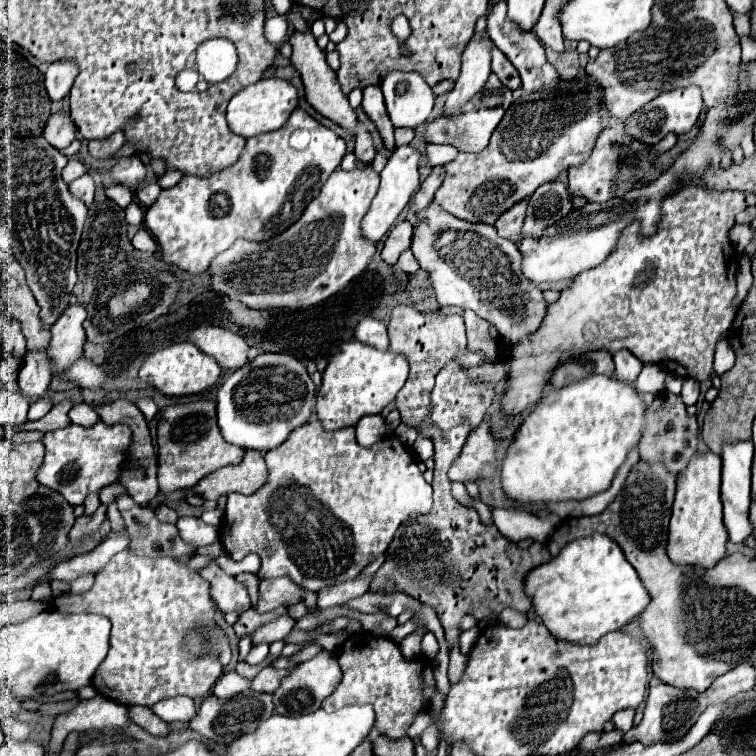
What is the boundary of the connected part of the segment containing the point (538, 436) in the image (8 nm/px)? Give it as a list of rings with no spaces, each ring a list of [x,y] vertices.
[[[589,376],[567,388],[553,390],[533,408],[523,420],[513,444],[507,450],[501,470],[503,490],[509,498],[519,502],[563,502],[563,500],[585,500],[607,490],[627,460],[629,452],[639,444],[645,426],[645,402],[633,384],[609,376]]]

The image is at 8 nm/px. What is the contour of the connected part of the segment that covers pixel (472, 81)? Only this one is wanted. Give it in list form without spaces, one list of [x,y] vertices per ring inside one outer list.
[[[475,36],[467,50],[463,52],[463,64],[461,64],[461,76],[455,82],[455,88],[449,92],[447,102],[443,106],[443,114],[457,118],[457,112],[465,108],[467,100],[481,92],[483,84],[487,82],[491,74],[491,54],[489,54],[489,38],[487,36]]]

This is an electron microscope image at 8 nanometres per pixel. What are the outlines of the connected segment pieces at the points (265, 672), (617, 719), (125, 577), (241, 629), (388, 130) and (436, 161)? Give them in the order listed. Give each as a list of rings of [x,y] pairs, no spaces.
[[[265,666],[265,668],[251,680],[251,688],[257,690],[257,692],[273,694],[285,674],[289,674],[289,670],[275,670],[275,668],[271,668],[271,666]]]
[[[627,708],[627,710],[621,710],[621,712],[617,712],[617,714],[613,716],[613,722],[615,722],[615,726],[617,726],[619,730],[627,732],[627,730],[633,726],[633,718],[635,718],[635,710]]]
[[[123,550],[115,554],[107,566],[103,566],[95,574],[95,584],[91,590],[83,594],[61,594],[49,602],[49,608],[55,608],[63,614],[77,614],[77,612],[95,612],[111,620],[111,648],[107,658],[101,662],[99,670],[93,676],[93,688],[123,706],[153,706],[161,700],[173,696],[189,696],[189,698],[205,698],[211,694],[213,686],[223,676],[223,666],[219,664],[217,654],[205,652],[193,656],[187,652],[187,632],[203,630],[203,628],[217,628],[215,622],[215,602],[211,600],[207,580],[199,576],[197,570],[191,570],[187,562],[177,558],[147,558],[135,556],[131,550]]]
[[[251,608],[251,610],[247,610],[247,612],[243,612],[243,614],[239,616],[239,620],[237,620],[237,624],[233,626],[233,630],[235,630],[237,638],[241,640],[243,636],[253,634],[259,626],[271,622],[273,618],[277,618],[277,616],[281,616],[281,614],[287,614],[287,608],[277,608],[275,612],[269,612],[269,614],[259,614],[259,612],[255,612],[255,610]]]
[[[367,86],[363,90],[363,102],[361,102],[365,114],[375,122],[379,134],[383,136],[383,142],[389,150],[395,148],[395,142],[393,142],[393,124],[385,112],[385,102],[383,102],[383,94],[381,94],[381,88],[379,86]]]
[[[429,144],[427,146],[427,158],[431,166],[439,166],[445,164],[449,160],[453,160],[459,154],[459,150],[455,146],[447,146],[447,144]]]

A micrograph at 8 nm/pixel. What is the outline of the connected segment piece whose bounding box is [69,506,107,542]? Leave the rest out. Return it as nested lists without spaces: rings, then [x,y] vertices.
[[[99,506],[91,516],[87,516],[87,514],[79,516],[79,518],[75,520],[75,526],[71,528],[69,540],[75,542],[75,540],[79,540],[79,538],[83,538],[83,536],[91,536],[91,534],[95,534],[95,532],[99,530],[101,522],[107,518],[105,512],[107,512],[107,508],[105,508],[105,506]]]

